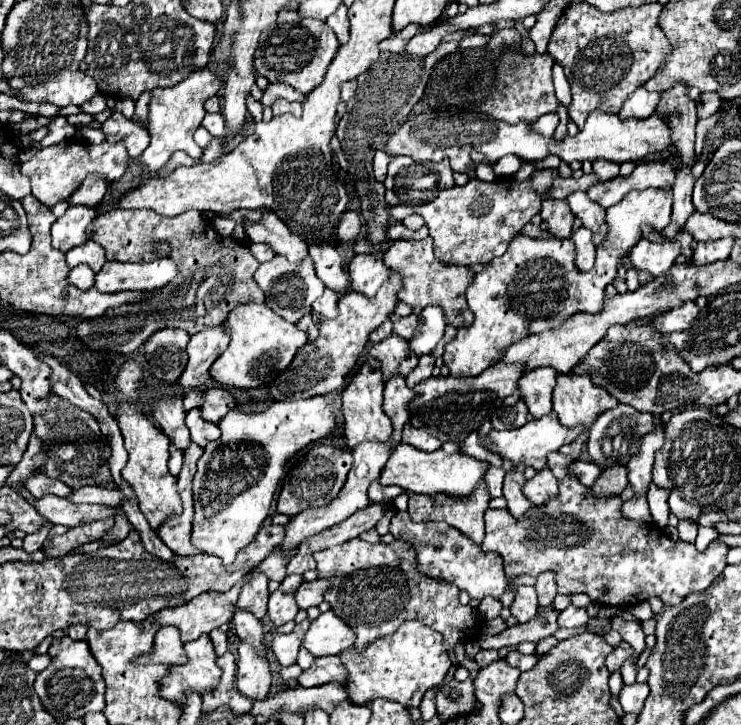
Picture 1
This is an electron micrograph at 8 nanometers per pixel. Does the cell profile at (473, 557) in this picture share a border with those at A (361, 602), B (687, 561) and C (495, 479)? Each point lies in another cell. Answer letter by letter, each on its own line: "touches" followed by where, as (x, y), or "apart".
A: touches (424, 573)
B: touches (501, 559)
C: apart

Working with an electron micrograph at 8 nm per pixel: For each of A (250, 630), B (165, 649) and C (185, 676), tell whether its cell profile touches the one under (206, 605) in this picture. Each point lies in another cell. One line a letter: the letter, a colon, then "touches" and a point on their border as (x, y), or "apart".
A: touches (232, 612)
B: touches (179, 631)
C: touches (197, 638)

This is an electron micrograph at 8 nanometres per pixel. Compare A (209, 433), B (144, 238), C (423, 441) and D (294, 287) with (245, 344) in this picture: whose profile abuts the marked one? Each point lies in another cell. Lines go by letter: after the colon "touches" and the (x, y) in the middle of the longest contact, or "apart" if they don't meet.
A: apart
B: touches (243, 304)
C: apart
D: touches (279, 314)

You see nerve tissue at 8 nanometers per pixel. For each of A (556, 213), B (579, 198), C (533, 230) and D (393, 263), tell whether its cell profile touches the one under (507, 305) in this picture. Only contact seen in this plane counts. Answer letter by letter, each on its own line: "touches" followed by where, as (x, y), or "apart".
A: touches (561, 238)
B: touches (606, 228)
C: touches (536, 237)
D: touches (468, 305)

